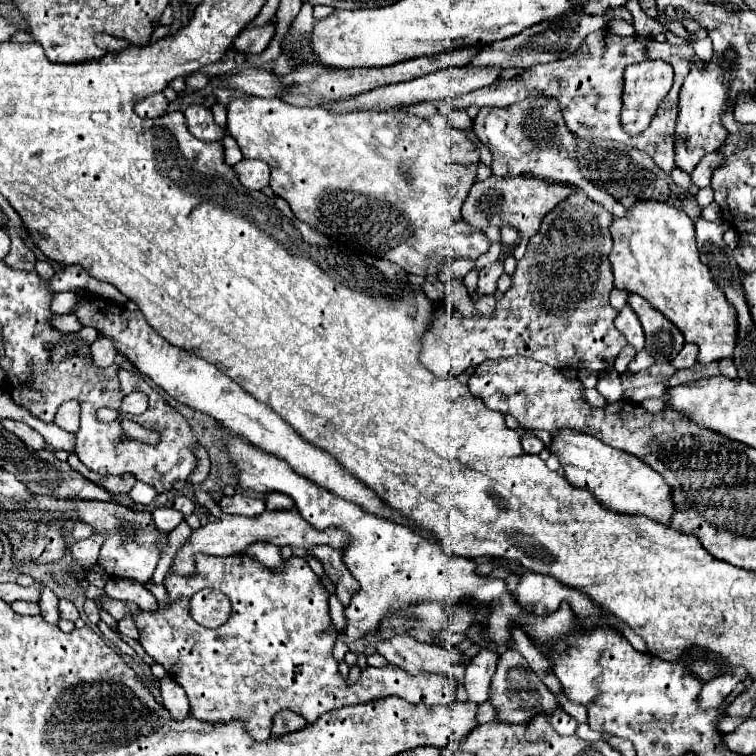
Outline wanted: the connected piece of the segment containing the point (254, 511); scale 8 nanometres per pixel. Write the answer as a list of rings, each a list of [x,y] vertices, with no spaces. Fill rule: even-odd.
[[[233,495],[233,497],[223,497],[219,501],[223,513],[231,515],[245,515],[245,517],[255,517],[265,511],[265,501],[255,499],[255,497],[245,497],[245,495]]]

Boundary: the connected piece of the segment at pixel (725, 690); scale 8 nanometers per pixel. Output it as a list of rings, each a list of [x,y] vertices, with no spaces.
[[[719,675],[715,679],[711,679],[711,683],[707,683],[701,691],[701,707],[703,709],[713,709],[717,707],[729,693],[735,691],[738,683],[731,683],[727,679],[727,675]]]

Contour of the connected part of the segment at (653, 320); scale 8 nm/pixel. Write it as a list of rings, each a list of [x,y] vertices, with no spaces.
[[[629,295],[627,305],[637,313],[643,331],[645,331],[645,349],[659,361],[671,361],[683,349],[683,333],[667,321],[665,315],[659,315],[641,295]]]

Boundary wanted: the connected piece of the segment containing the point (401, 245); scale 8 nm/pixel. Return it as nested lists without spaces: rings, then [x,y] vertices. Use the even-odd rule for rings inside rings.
[[[215,87],[213,95],[215,95],[217,103],[227,107],[227,131],[237,141],[243,157],[245,159],[263,159],[263,161],[267,161],[271,165],[271,187],[273,187],[275,195],[281,195],[291,205],[291,209],[295,211],[295,217],[299,217],[301,221],[313,225],[317,231],[325,233],[327,237],[341,239],[341,241],[347,241],[347,243],[357,243],[363,249],[367,249],[371,255],[381,257],[381,259],[389,259],[389,261],[401,265],[407,273],[415,273],[415,275],[437,273],[441,269],[441,265],[445,265],[451,259],[471,259],[471,261],[475,261],[477,257],[481,257],[483,253],[489,251],[489,247],[491,247],[489,237],[483,231],[479,231],[477,227],[471,227],[461,215],[461,207],[467,199],[467,191],[475,183],[477,167],[463,167],[463,163],[455,163],[445,153],[441,153],[439,147],[433,145],[433,129],[427,121],[423,121],[415,115],[409,115],[407,111],[331,113],[323,107],[311,107],[311,109],[309,107],[295,107],[295,105],[289,105],[289,103],[279,101],[279,99],[261,99],[261,97],[245,95],[241,91],[227,89],[227,87]],[[339,193],[359,195],[359,201],[333,201],[333,199],[337,199]]]

